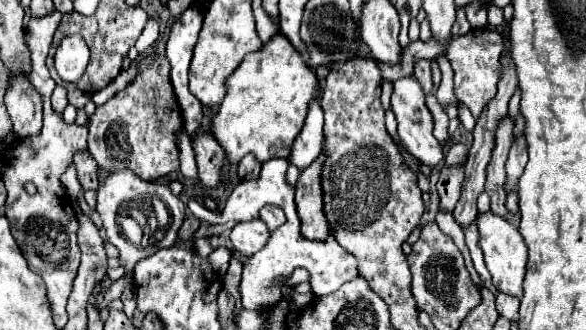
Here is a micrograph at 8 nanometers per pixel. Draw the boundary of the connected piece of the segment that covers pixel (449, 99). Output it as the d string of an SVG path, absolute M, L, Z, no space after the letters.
M440 54L437 57L437 62L441 71L441 83L437 89L436 97L439 104L446 110L449 105L458 106L454 94L454 73L445 54Z

